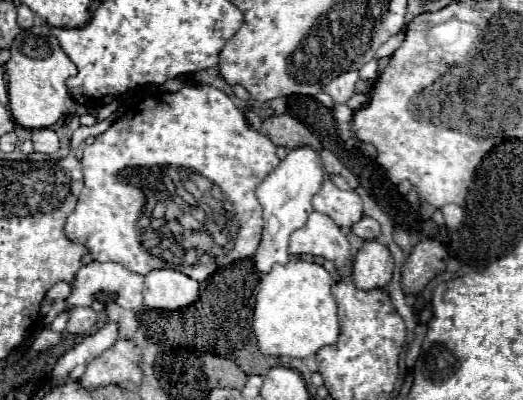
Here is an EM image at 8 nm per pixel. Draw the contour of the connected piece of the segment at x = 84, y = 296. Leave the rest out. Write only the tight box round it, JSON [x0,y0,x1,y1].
[67,262,143,310]

